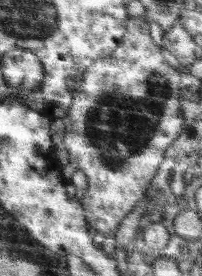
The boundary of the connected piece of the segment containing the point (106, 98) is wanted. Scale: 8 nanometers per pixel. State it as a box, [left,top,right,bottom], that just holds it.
[62,17,184,237]

